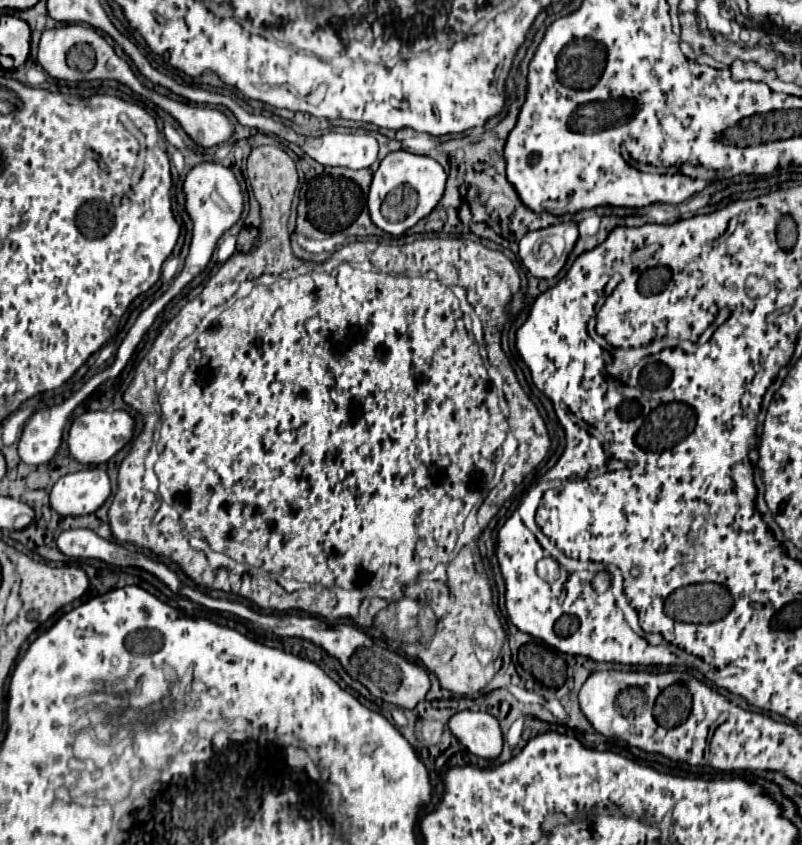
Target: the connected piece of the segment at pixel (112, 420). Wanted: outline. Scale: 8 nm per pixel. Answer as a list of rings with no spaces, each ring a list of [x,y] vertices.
[[[98,410],[98,412],[84,412],[82,416],[74,418],[70,432],[68,432],[68,448],[74,460],[80,464],[104,464],[116,452],[120,452],[134,436],[134,418],[124,410]]]

